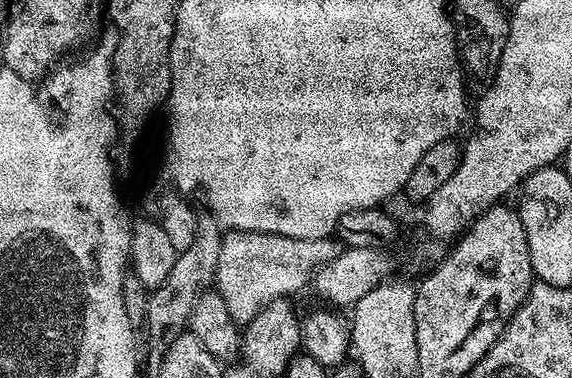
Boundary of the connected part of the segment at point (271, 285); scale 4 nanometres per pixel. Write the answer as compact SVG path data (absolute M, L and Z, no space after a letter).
M242 232L242 244L234 248L234 240L228 239L226 235L223 237L222 243L226 245L226 248L220 250L222 260L217 260L214 284L228 308L228 314L232 314L237 324L240 326L250 324L259 310L270 304L271 299L292 296L292 293L303 291L308 286L308 283L302 280L302 264L298 264L302 256L298 256L298 252L302 252L302 244L310 244L312 241L312 239L286 238L283 235L264 234L263 232Z

